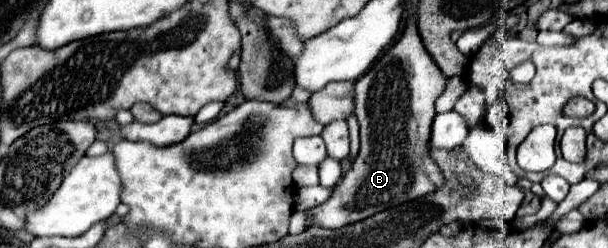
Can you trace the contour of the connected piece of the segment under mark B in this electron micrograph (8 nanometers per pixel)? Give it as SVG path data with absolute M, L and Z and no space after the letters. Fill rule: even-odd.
M407 19L401 37L355 83L355 115L361 127L361 149L331 197L309 211L311 225L341 229L379 211L433 193L443 185L439 167L429 157L429 133L435 99L445 91L447 77L437 71L421 43L415 19Z

